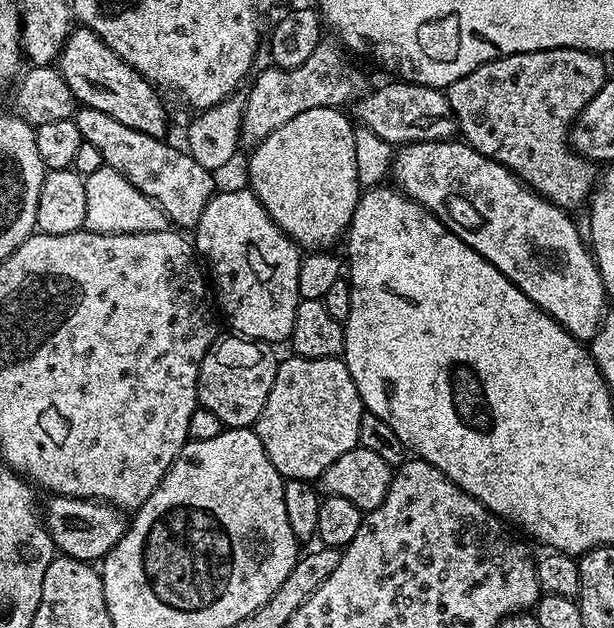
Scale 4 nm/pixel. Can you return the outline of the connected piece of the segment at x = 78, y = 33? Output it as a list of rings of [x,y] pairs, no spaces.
[[[83,26],[73,27],[59,54],[58,67],[62,78],[66,78],[66,86],[70,86],[77,105],[102,110],[102,114],[110,114],[110,118],[122,122],[122,126],[130,126],[130,130],[142,130],[142,134],[157,138],[167,137],[168,112],[160,97],[163,95],[141,72],[114,54],[114,50],[106,46],[98,34]]]

